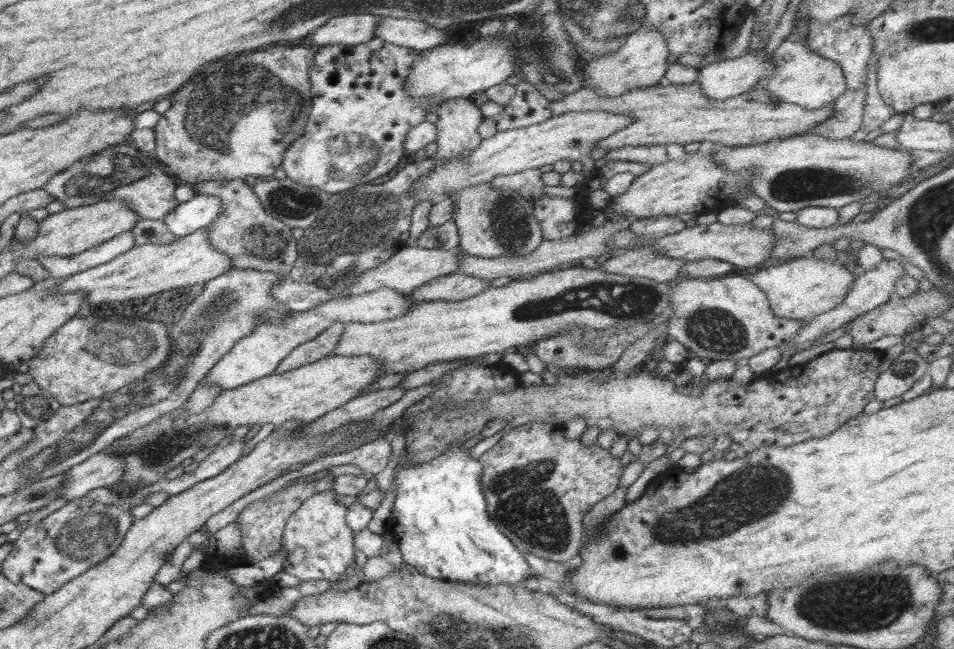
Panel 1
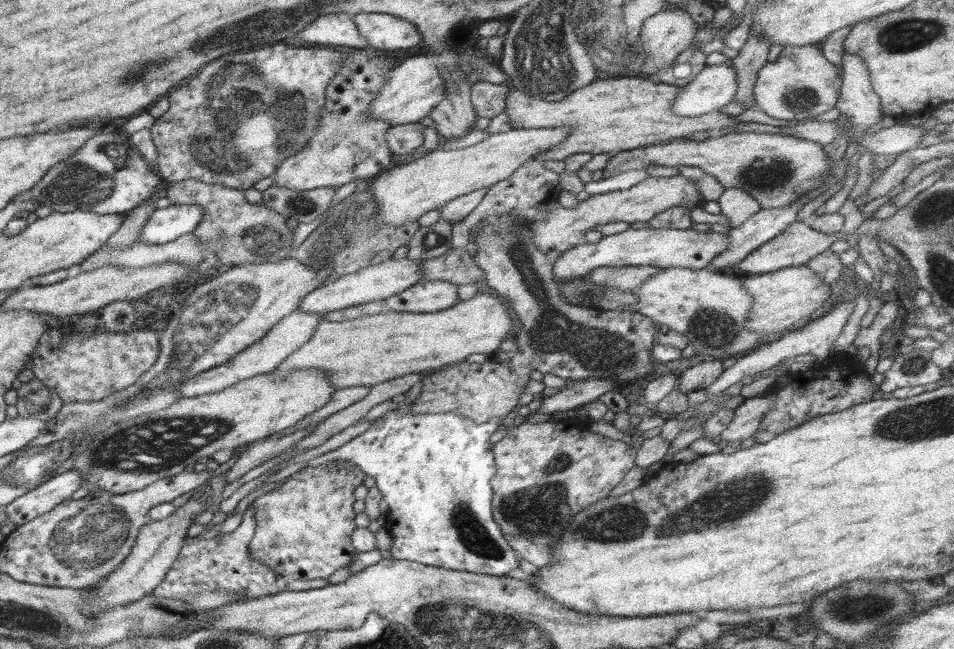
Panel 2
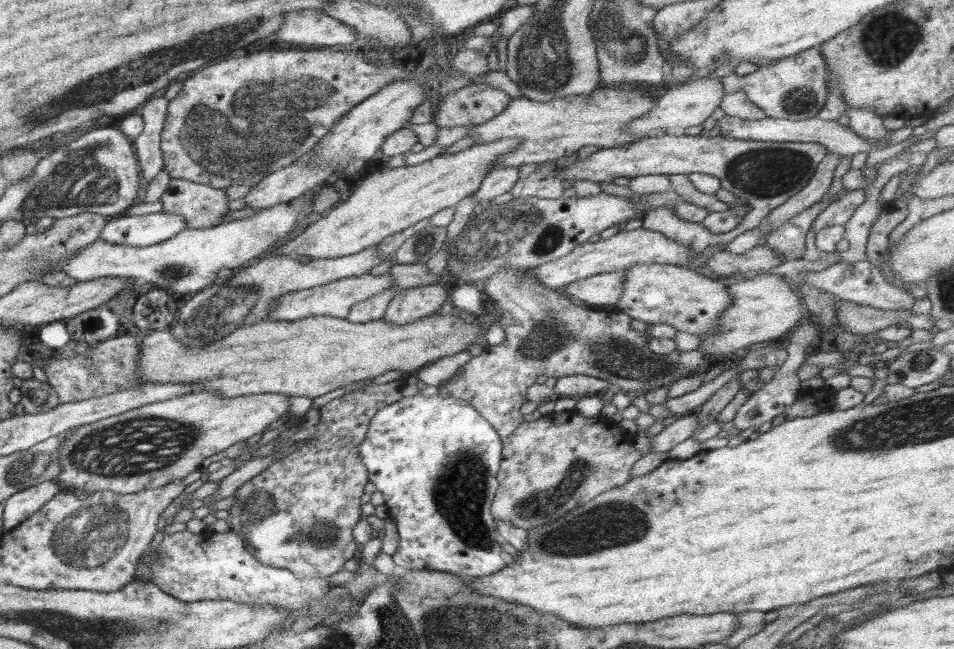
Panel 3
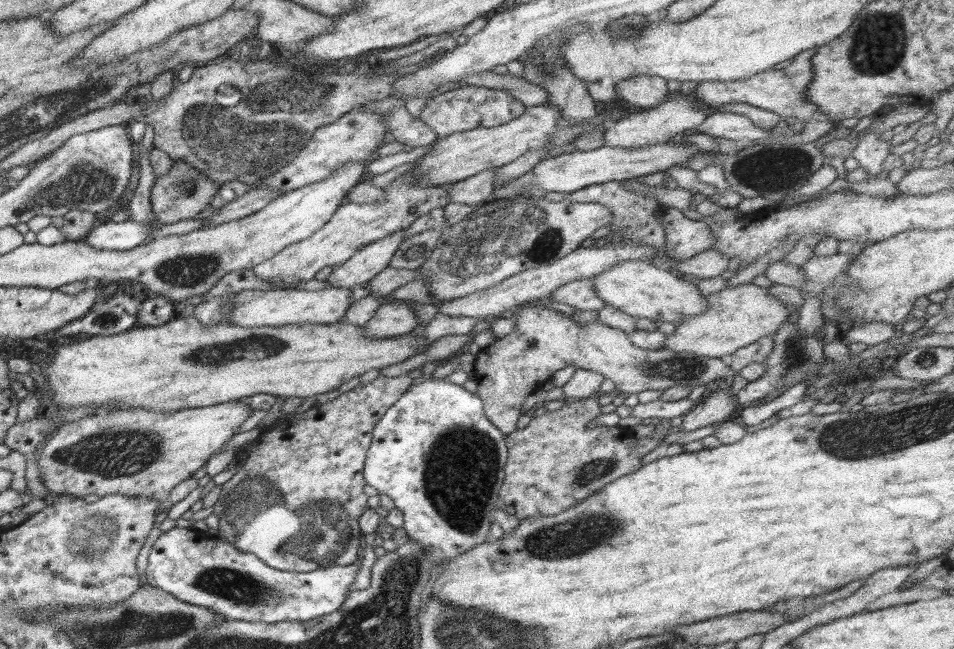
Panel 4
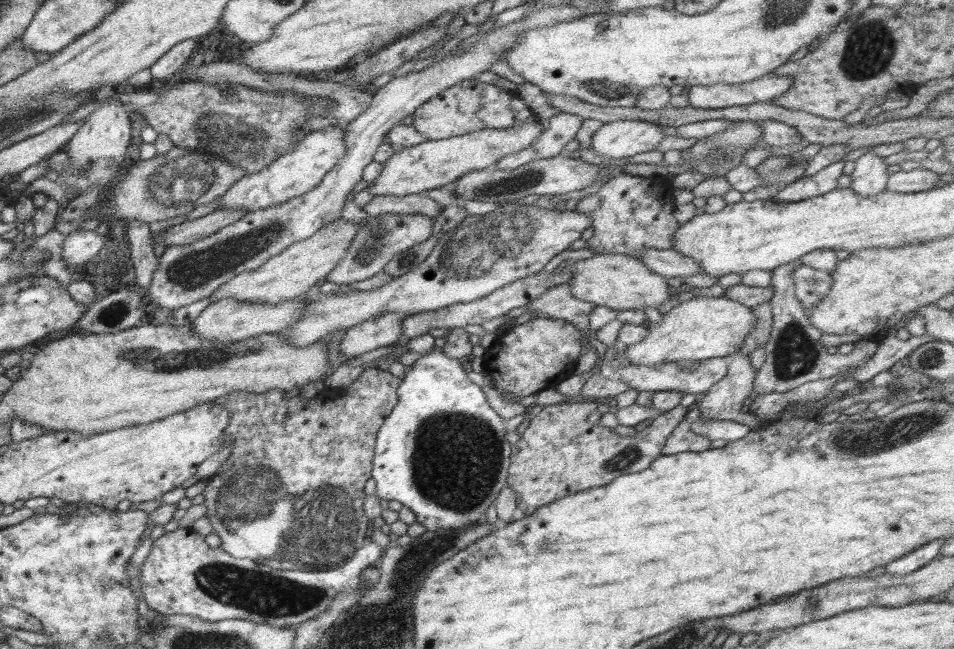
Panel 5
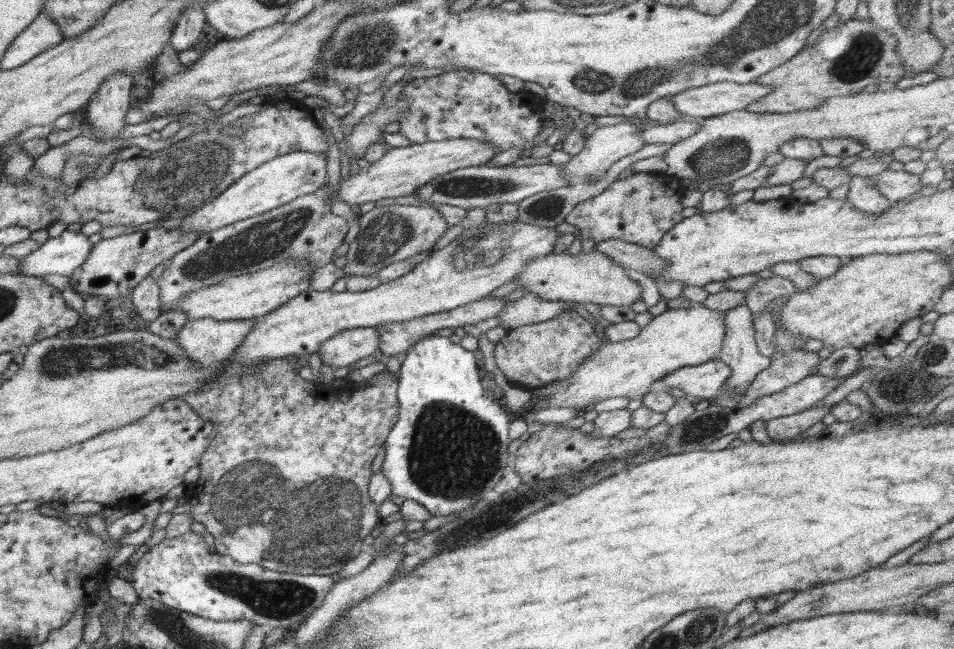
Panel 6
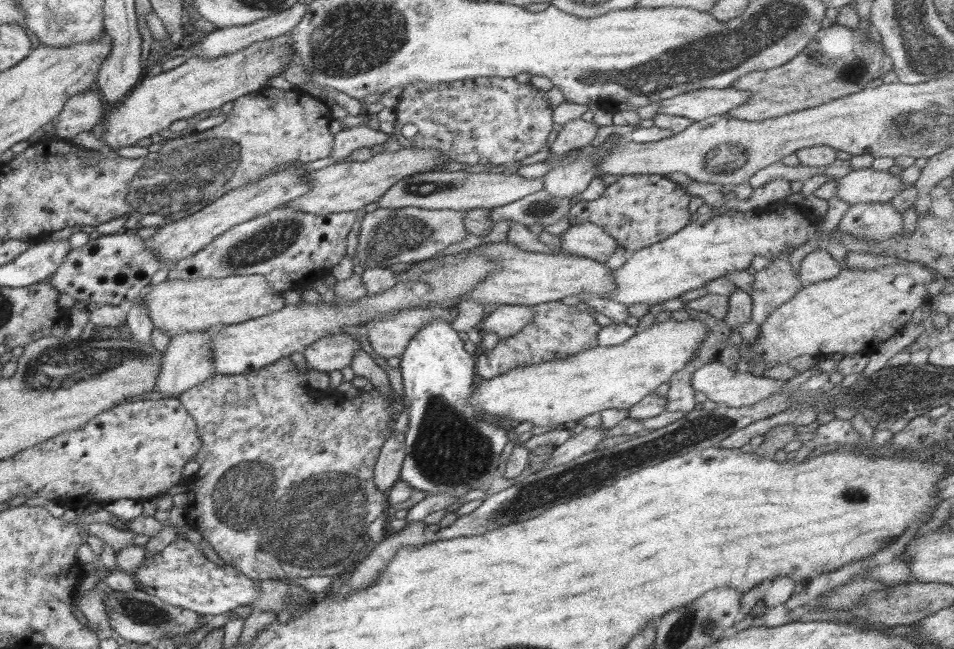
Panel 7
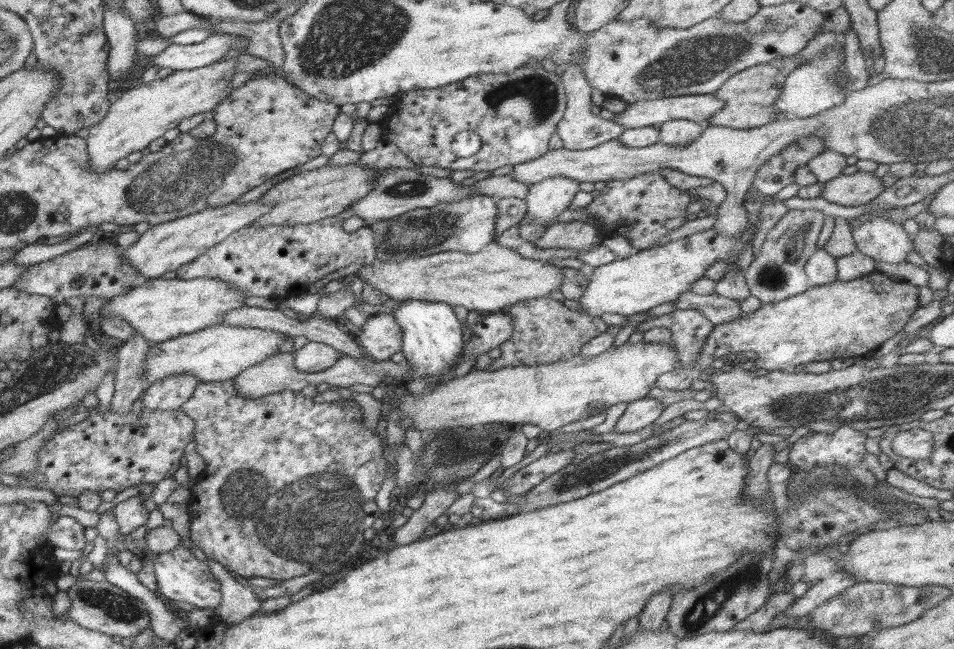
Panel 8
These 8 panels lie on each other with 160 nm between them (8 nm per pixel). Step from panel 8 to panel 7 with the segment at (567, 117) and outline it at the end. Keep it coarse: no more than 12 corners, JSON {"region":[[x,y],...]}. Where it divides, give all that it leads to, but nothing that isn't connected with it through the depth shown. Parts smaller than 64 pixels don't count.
{"region":[[581,118],[563,125],[550,152],[595,144],[608,131]]}

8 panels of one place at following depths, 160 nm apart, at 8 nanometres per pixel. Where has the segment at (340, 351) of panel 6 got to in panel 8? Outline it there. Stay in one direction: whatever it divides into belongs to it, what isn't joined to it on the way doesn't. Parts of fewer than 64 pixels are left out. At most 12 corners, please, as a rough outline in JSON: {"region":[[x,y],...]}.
{"region":[[299,342],[295,367],[309,373],[330,368],[339,360],[332,346]]}

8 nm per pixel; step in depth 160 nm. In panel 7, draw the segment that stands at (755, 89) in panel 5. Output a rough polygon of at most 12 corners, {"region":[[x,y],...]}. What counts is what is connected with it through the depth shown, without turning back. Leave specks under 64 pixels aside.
{"region":[[701,88],[659,101],[658,113],[700,122],[748,102],[750,93]]}

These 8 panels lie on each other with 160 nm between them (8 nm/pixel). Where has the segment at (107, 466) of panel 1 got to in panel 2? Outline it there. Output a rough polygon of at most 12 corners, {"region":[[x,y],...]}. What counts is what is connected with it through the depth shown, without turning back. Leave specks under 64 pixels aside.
{"region":[[71,469],[53,473],[4,506],[9,522],[26,524],[87,484]]}

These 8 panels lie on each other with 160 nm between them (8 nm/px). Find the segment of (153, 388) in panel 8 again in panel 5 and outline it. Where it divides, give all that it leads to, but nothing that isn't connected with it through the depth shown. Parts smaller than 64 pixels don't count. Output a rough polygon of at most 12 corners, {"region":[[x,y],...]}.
{"region":[[305,295],[275,305],[234,297],[192,323],[204,342],[230,344],[286,331]]}

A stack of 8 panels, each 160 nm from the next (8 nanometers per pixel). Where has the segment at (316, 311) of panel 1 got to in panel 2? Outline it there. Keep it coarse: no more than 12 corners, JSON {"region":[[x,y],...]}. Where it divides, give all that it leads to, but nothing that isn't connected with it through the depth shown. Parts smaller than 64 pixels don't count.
{"region":[[300,309],[225,364],[176,385],[180,398],[272,373],[323,320]]}

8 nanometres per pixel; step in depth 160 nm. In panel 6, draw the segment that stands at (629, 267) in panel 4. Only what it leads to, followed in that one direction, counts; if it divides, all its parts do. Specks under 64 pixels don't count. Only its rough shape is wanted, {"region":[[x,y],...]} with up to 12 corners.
{"region":[[550,253],[514,278],[541,299],[631,306],[642,287],[606,253]]}

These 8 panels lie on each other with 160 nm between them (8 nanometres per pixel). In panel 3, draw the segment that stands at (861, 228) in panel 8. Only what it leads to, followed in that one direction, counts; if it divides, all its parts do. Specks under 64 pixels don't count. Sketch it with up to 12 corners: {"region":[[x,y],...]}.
{"region":[[847,107],[849,128],[857,135],[886,143],[890,133],[868,107]]}

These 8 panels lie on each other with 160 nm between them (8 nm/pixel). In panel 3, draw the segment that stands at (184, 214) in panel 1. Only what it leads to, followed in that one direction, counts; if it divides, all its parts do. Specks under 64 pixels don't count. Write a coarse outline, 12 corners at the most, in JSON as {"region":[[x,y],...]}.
{"region":[[178,213],[123,214],[107,221],[100,239],[145,247],[186,228]]}

